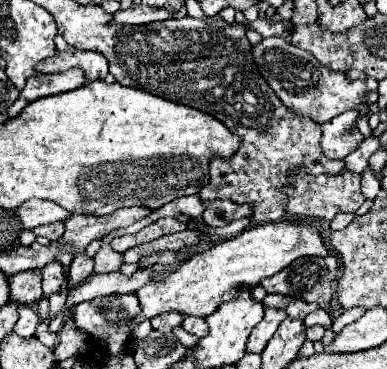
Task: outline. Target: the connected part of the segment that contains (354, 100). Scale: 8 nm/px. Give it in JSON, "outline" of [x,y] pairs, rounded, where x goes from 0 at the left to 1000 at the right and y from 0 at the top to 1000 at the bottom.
{"outline":[[[682,103],[667,125],[651,130],[661,179],[672,184],[677,206],[698,228],[698,238],[713,249],[713,260],[729,271],[739,293],[749,293],[765,309],[801,314],[811,331],[837,336],[853,331],[863,314],[894,304],[894,298],[925,298],[925,325],[951,304],[946,282],[946,222],[935,217],[904,217],[889,195],[863,195],[842,184],[837,173],[822,173],[801,141],[765,130],[760,119],[739,114],[734,103]]]}

